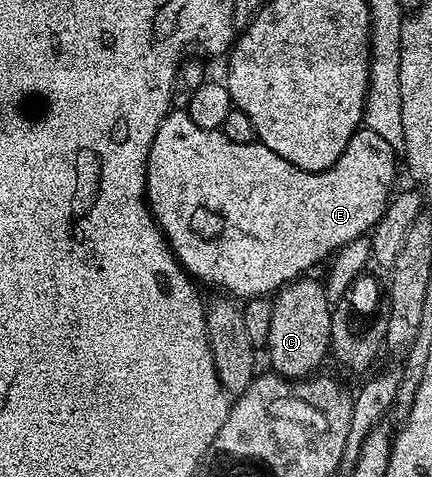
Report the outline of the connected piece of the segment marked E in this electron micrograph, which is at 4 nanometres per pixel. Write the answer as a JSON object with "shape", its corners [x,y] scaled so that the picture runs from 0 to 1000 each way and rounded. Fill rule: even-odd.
{"shape":[[[398,231],[387,245],[363,264],[363,281],[350,300],[345,331],[340,333],[340,428],[350,434],[350,449],[368,470],[377,486],[377,497],[387,501],[387,514],[410,543],[414,553],[431,566],[435,579],[463,597],[491,595],[498,604],[509,604],[509,614],[535,625],[618,625],[646,610],[664,595],[676,595],[681,587],[708,581],[711,570],[727,553],[738,553],[759,539],[817,507],[831,497],[847,497],[866,480],[868,472],[894,444],[896,428],[907,419],[907,409],[917,400],[914,390],[914,329],[919,317],[910,306],[873,281],[866,273],[854,273],[847,264],[833,266],[831,275],[817,281],[817,289],[799,306],[799,314],[782,333],[782,342],[762,348],[752,361],[708,361],[678,340],[650,331],[650,323],[632,323],[613,304],[597,298],[583,302],[560,302],[539,298],[525,289],[521,279],[495,268],[493,273],[465,273],[447,247],[428,231]]]}

